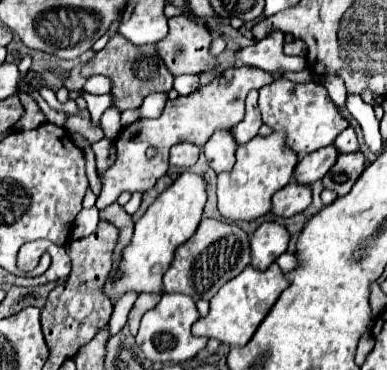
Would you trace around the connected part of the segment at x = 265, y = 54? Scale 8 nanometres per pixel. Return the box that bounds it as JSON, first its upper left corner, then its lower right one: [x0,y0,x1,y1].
[236,33,306,73]

